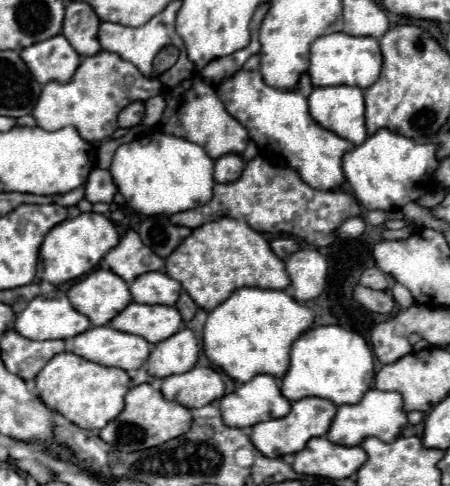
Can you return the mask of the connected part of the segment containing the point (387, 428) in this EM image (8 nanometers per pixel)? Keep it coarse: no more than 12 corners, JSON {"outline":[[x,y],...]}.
{"outline":[[370,389],[340,405],[328,439],[354,447],[392,443],[408,417],[400,393]]}

